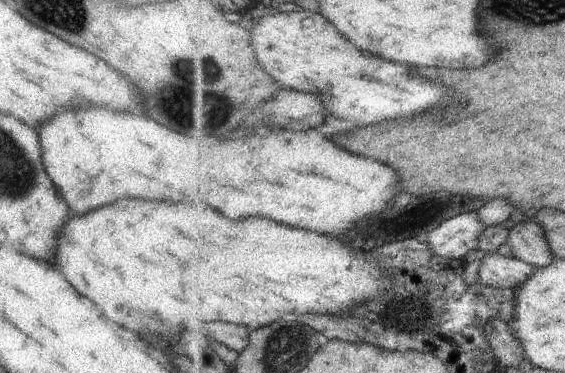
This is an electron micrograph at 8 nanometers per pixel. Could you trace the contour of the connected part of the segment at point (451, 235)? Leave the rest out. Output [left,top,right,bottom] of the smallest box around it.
[426,211,487,262]

